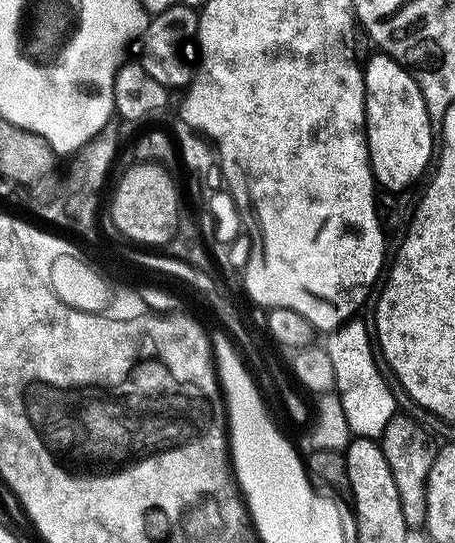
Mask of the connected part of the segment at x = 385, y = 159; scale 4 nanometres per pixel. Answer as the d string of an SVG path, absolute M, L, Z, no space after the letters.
M374 51L374 54L364 61L364 72L366 142L370 170L374 172L375 182L383 190L406 191L402 189L416 184L418 180L421 182L424 174L431 168L432 158L436 153L435 126L428 115L424 95L420 95L420 87L410 71L396 63L396 59L381 51Z

